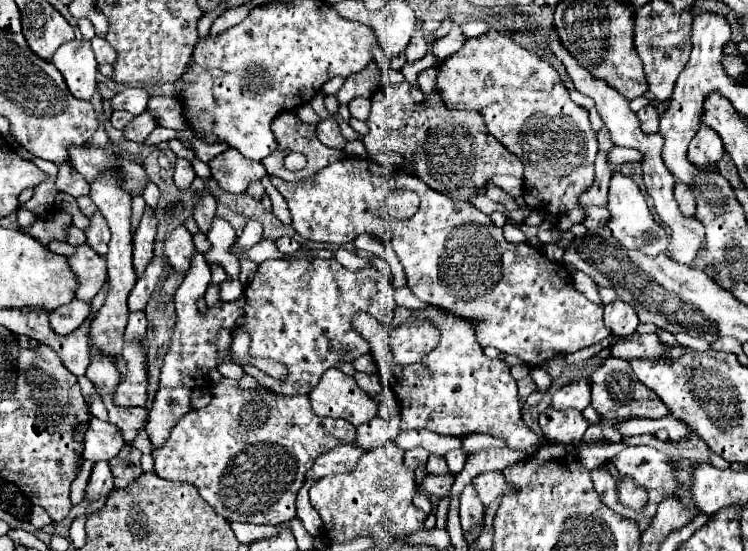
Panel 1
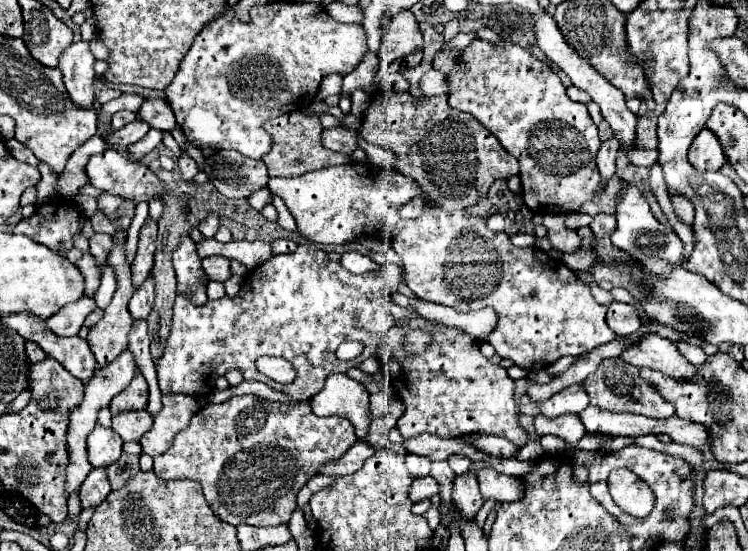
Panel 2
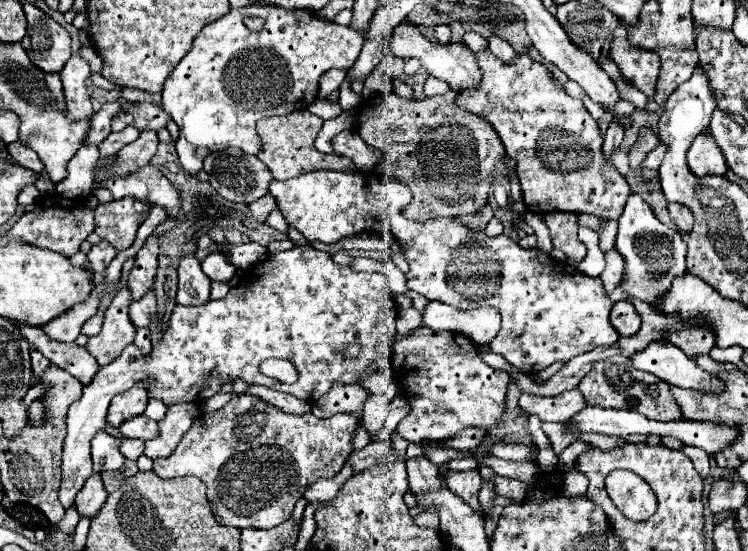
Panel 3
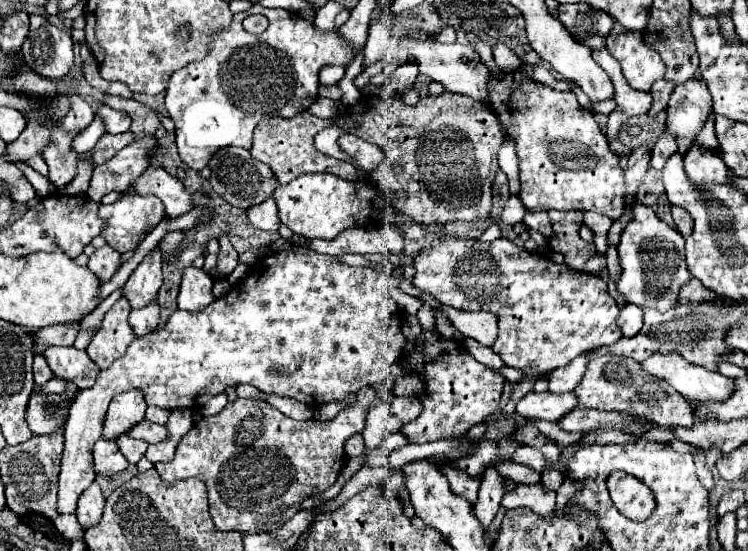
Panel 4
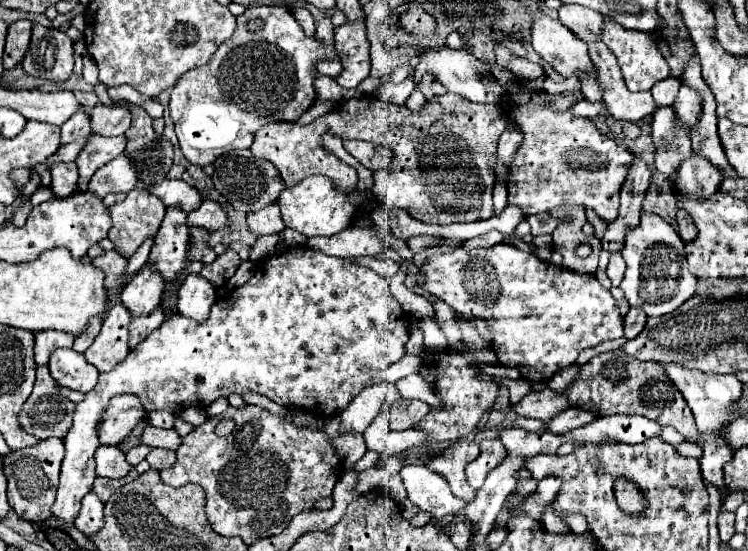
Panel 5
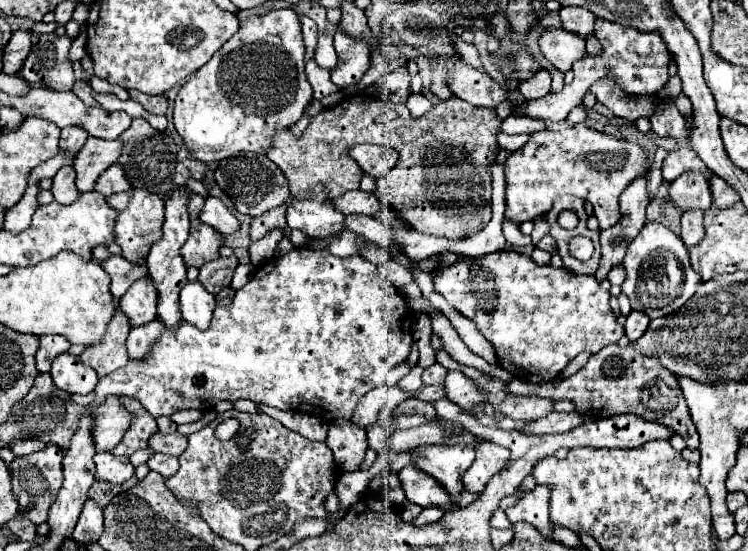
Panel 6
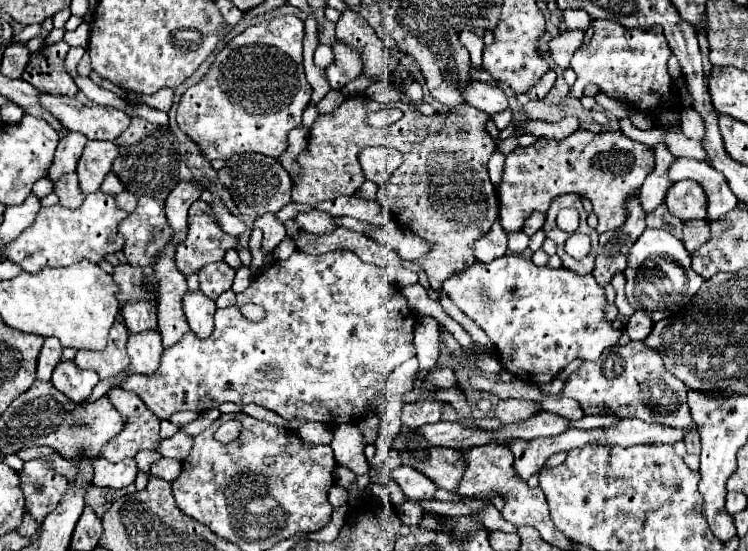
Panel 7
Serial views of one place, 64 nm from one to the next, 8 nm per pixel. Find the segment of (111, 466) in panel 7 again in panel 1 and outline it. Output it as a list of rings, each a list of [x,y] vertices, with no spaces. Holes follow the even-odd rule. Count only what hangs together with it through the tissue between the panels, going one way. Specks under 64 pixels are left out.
[[[92,416],[88,424],[88,432],[84,432],[84,458],[92,462],[112,460],[120,448],[124,446],[124,438],[118,426],[98,420]]]

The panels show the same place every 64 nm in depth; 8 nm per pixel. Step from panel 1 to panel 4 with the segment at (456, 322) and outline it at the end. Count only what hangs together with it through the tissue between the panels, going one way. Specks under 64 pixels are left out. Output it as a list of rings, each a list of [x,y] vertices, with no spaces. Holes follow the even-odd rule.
[[[421,332],[420,338],[404,346],[403,358],[408,361],[408,373],[422,380],[426,394],[420,397],[422,413],[400,428],[414,444],[426,444],[440,438],[462,436],[470,426],[488,422],[500,404],[506,378],[480,364],[458,338],[444,338],[438,332]]]

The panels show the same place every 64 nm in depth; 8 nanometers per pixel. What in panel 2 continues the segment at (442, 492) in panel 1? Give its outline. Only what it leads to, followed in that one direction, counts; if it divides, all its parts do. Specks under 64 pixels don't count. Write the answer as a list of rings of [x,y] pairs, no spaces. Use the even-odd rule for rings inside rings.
[[[427,476],[413,481],[409,498],[415,504],[423,499],[430,499],[437,494],[439,494],[439,484],[433,477]]]

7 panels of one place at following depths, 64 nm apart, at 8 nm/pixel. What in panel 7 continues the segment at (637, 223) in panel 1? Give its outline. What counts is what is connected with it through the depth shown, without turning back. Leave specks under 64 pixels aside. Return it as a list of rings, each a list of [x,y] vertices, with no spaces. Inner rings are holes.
[[[646,228],[628,252],[626,298],[634,310],[646,312],[654,322],[674,316],[698,292],[704,278],[692,272],[690,252],[684,244],[662,228]]]

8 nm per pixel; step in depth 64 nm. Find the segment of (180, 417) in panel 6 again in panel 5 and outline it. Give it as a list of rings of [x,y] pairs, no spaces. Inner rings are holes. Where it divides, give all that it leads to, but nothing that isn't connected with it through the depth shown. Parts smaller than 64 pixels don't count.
[[[190,406],[190,408],[186,408],[184,412],[178,412],[178,416],[182,416],[184,420],[188,420],[188,422],[192,422],[194,426],[198,426],[200,422],[204,422],[208,416],[206,416],[206,412],[204,412],[204,408],[196,408],[196,406]]]

